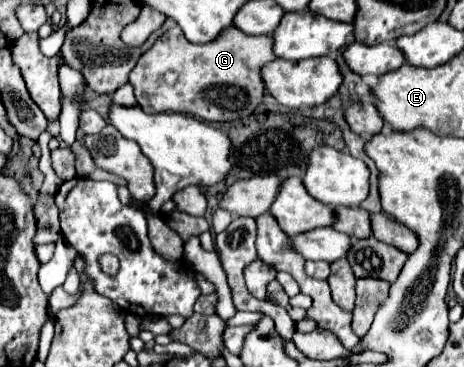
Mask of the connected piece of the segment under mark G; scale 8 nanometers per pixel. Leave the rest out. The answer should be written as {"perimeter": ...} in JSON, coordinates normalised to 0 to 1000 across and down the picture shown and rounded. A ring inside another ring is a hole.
{"perimeter":[[[386,71],[358,84],[315,144],[302,150],[293,183],[280,193],[280,226],[293,253],[297,286],[319,308],[401,308],[435,330],[500,330],[517,319],[534,319],[560,286],[569,259],[569,221],[560,210],[560,183],[578,166],[595,161],[586,144],[586,101],[582,95],[530,95],[509,74],[491,74],[453,117],[422,123],[409,117]],[[358,199],[379,199],[379,221],[362,226],[353,210]]]}

